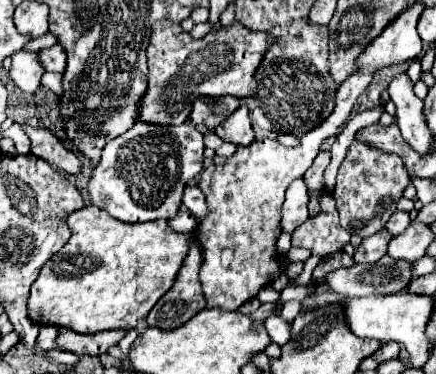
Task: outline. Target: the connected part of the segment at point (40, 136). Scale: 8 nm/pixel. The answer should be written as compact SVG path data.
M21 125L23 131L29 135L31 139L31 153L39 159L45 159L49 165L55 165L71 175L75 175L81 167L81 161L67 151L61 141L49 131L49 129L41 129L41 127L31 127L31 125Z

